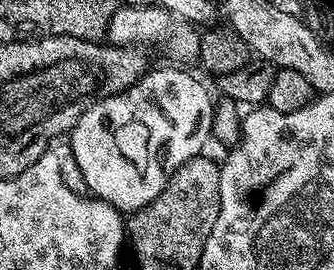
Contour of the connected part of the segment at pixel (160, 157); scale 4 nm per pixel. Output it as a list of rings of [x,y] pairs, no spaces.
[[[177,65],[169,66],[173,67],[161,67],[158,71],[152,71],[152,69],[146,70],[137,83],[132,84],[123,93],[112,95],[106,99],[100,99],[98,103],[92,103],[79,117],[79,121],[75,126],[73,126],[71,136],[73,140],[74,157],[79,165],[79,169],[82,171],[83,179],[86,181],[88,190],[104,203],[111,204],[116,211],[132,213],[138,211],[143,205],[155,201],[155,197],[159,197],[159,193],[163,193],[169,176],[175,173],[175,169],[179,169],[179,165],[183,165],[191,157],[202,154],[202,152],[206,150],[205,142],[210,142],[213,134],[212,121],[215,106],[214,97],[212,98],[209,96],[208,89],[205,88],[195,76],[188,75],[188,73],[185,72],[188,70],[182,69]]]

